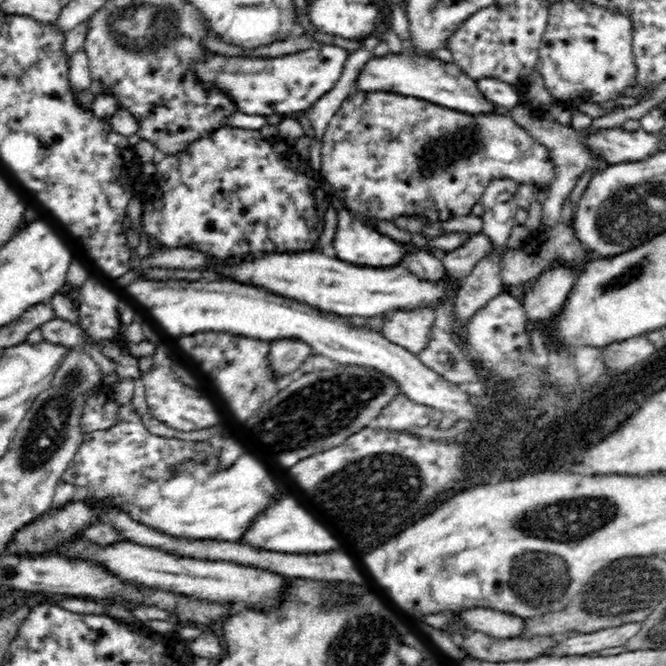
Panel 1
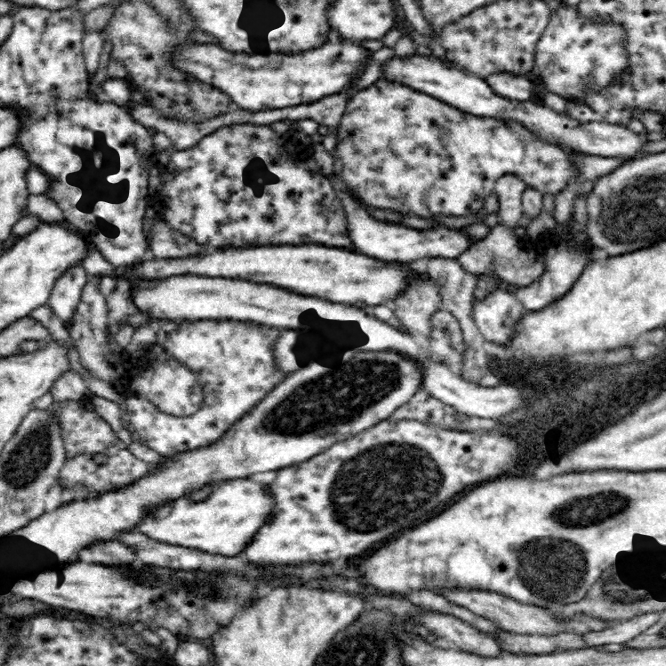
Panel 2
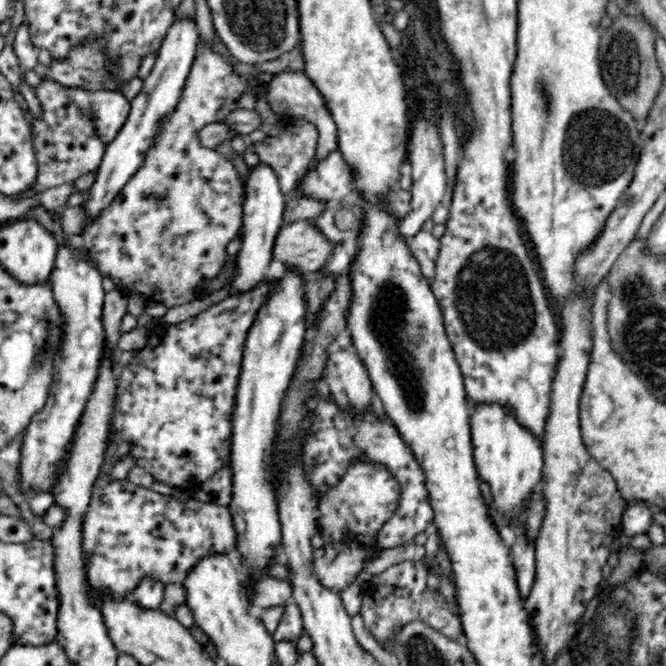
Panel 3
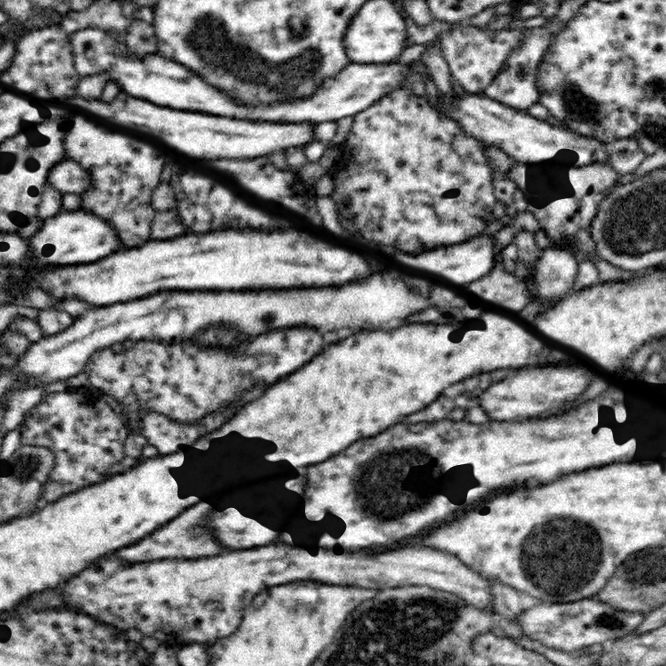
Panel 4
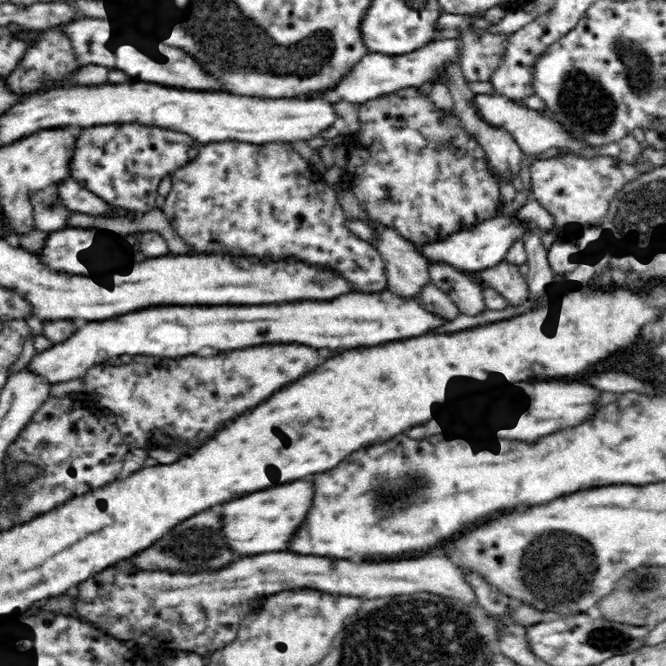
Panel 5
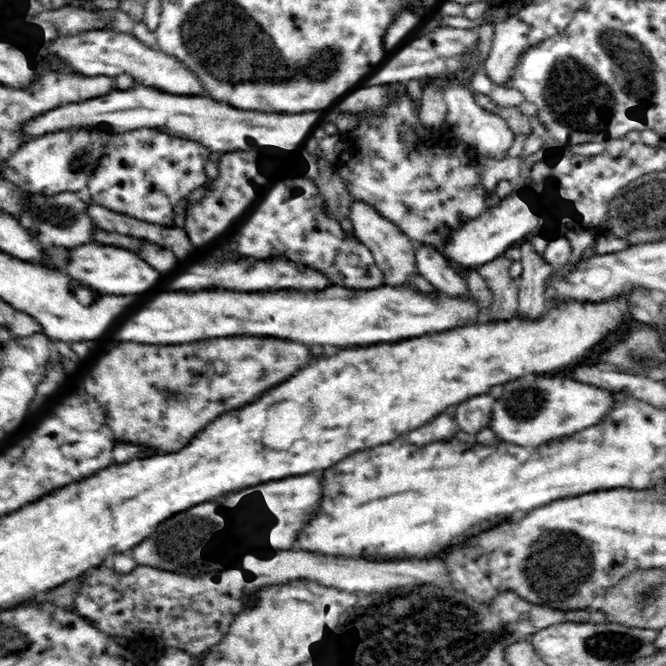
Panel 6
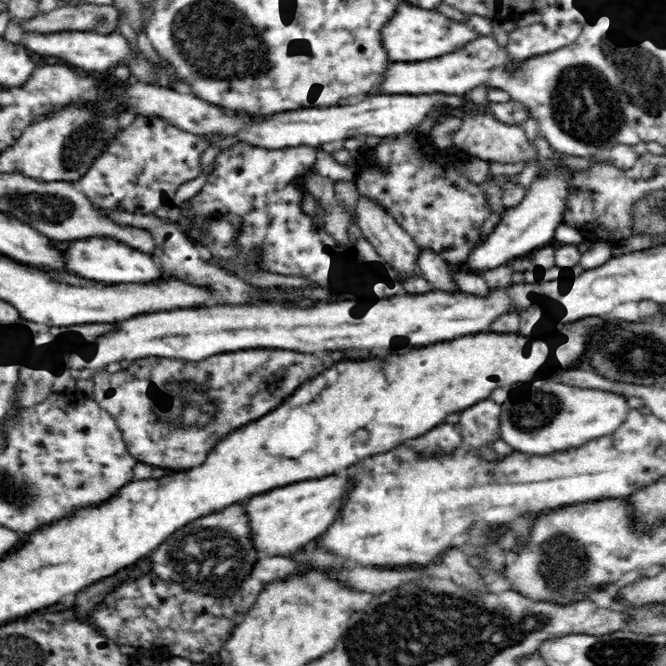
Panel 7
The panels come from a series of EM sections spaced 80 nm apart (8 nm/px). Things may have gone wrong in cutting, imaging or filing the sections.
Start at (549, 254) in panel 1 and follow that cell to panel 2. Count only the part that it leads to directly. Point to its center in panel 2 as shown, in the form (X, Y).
(501, 253)

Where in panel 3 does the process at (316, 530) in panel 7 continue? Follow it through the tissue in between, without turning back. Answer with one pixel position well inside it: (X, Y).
(509, 456)

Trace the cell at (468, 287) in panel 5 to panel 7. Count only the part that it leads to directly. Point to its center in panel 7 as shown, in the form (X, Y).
(435, 269)

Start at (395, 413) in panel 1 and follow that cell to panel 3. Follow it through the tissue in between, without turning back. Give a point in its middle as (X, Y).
(425, 246)

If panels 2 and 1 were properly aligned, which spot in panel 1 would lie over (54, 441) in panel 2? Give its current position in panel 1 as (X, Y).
(65, 430)

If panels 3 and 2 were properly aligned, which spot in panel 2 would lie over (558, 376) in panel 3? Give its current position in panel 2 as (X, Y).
(322, 562)

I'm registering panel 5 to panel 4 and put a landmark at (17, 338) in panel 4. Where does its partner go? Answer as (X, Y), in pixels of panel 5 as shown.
(14, 345)

